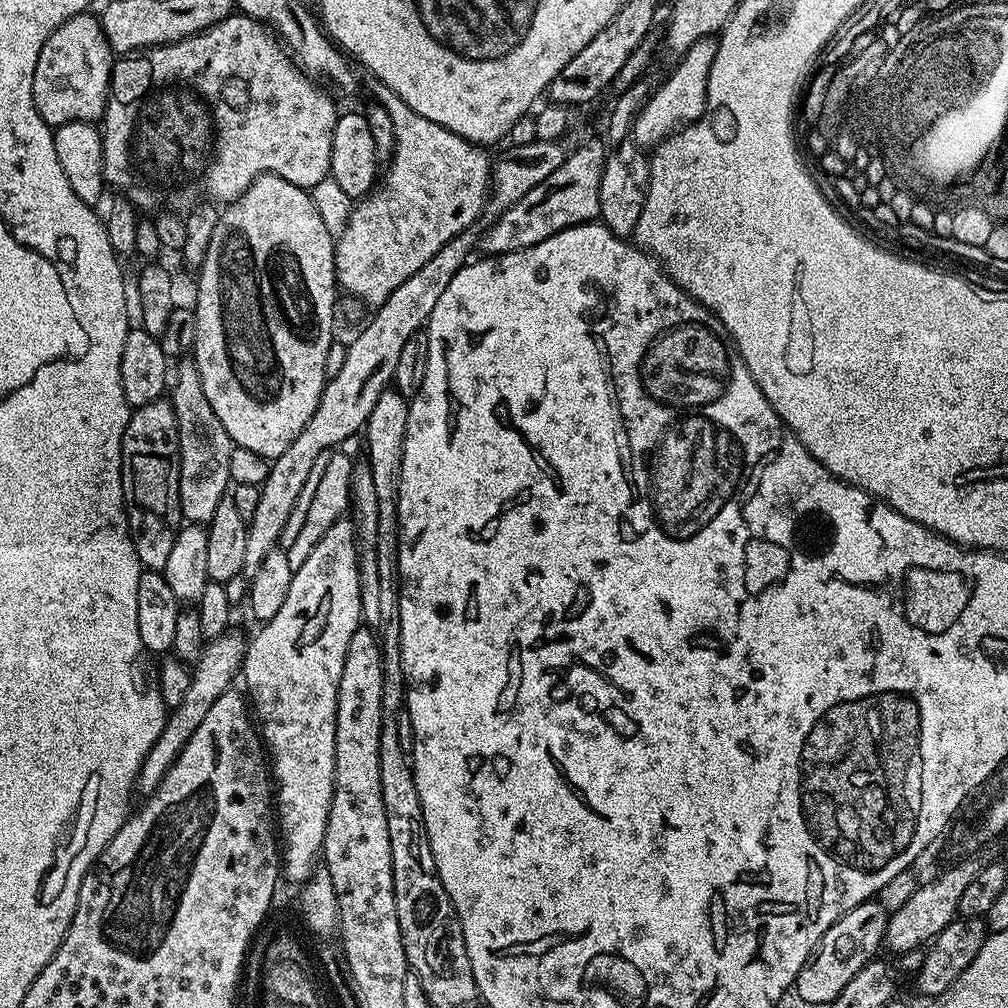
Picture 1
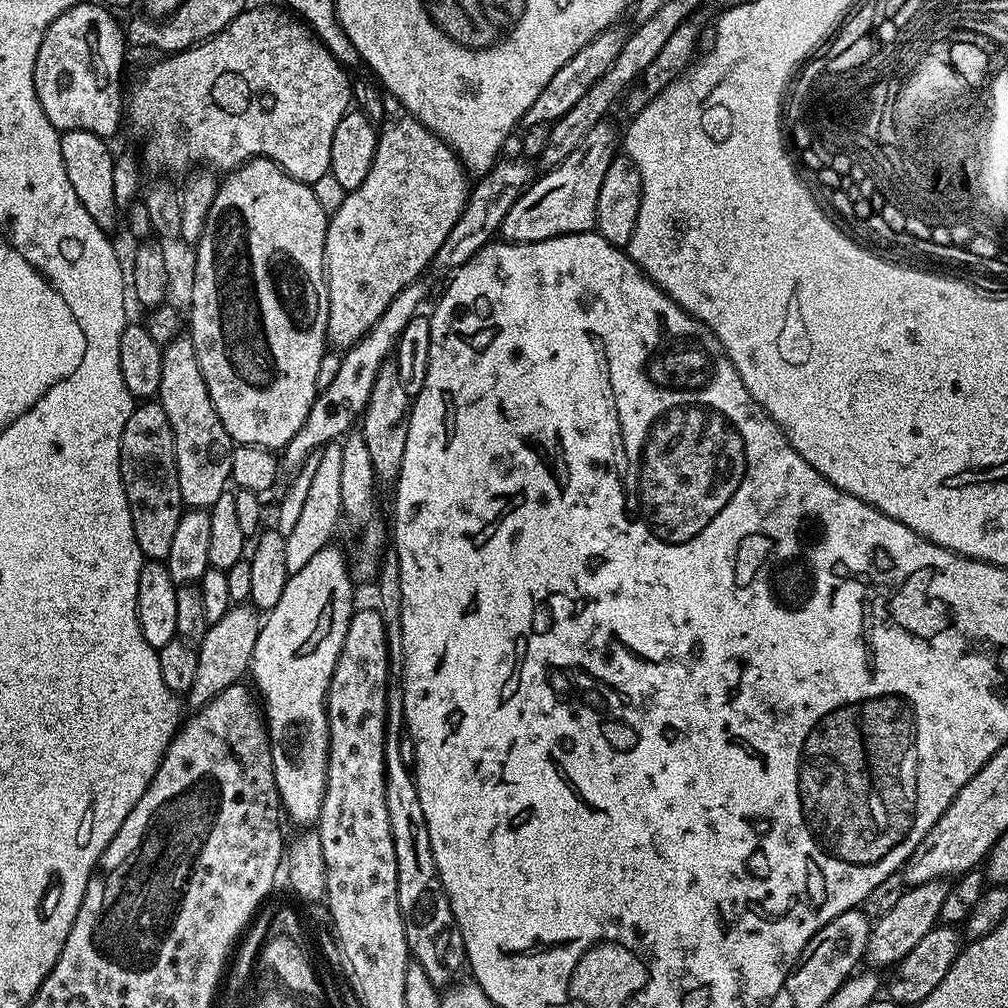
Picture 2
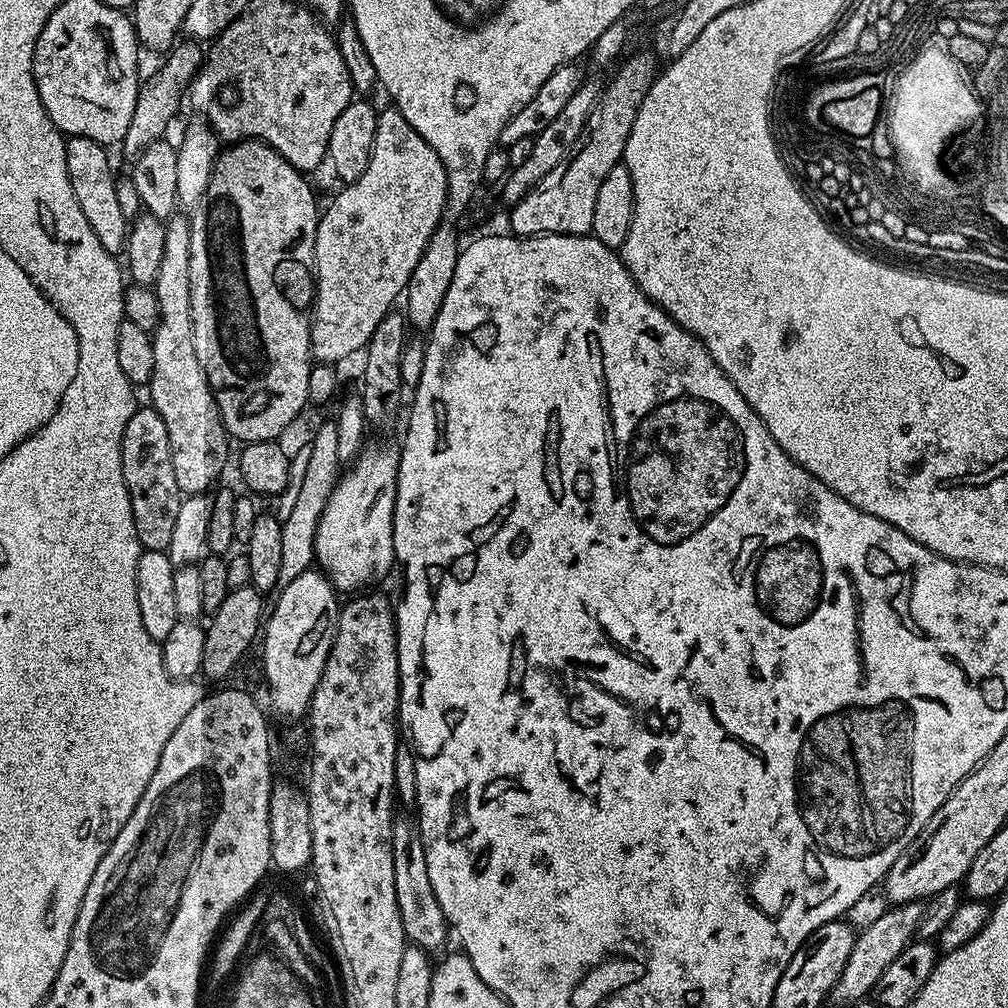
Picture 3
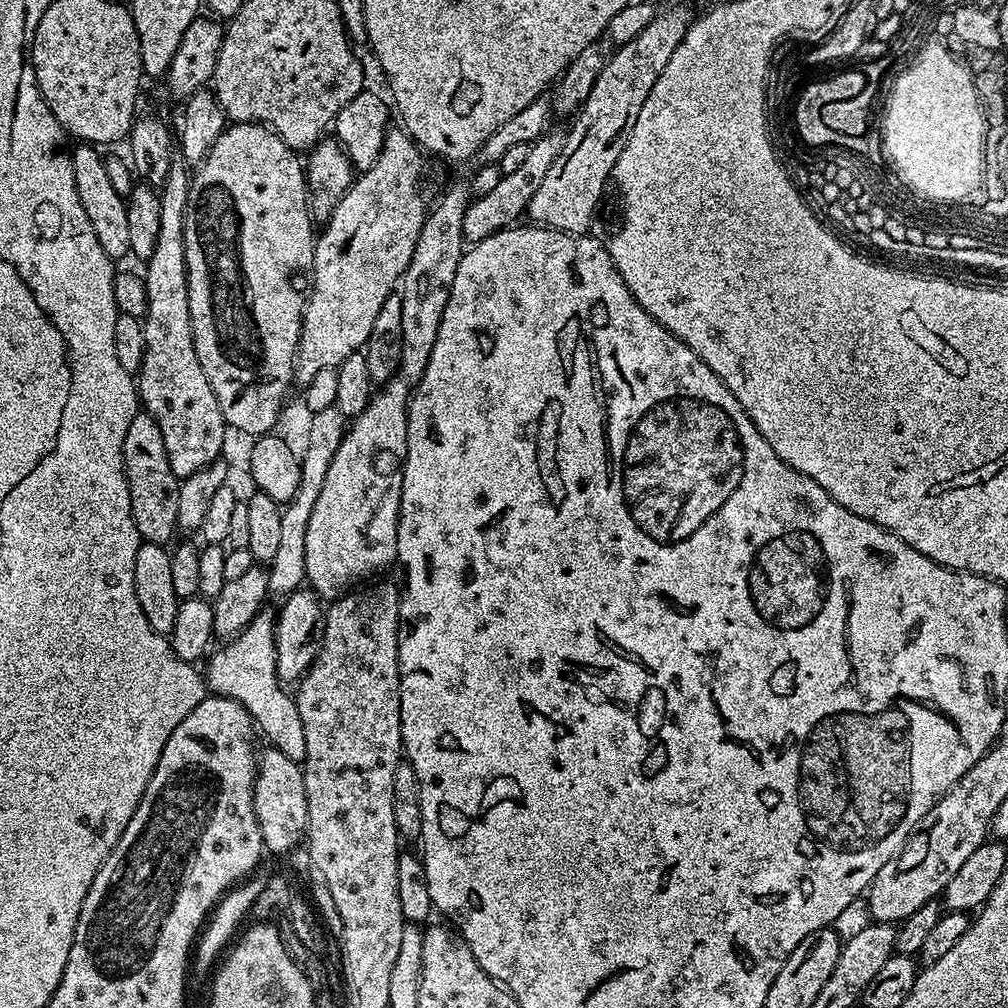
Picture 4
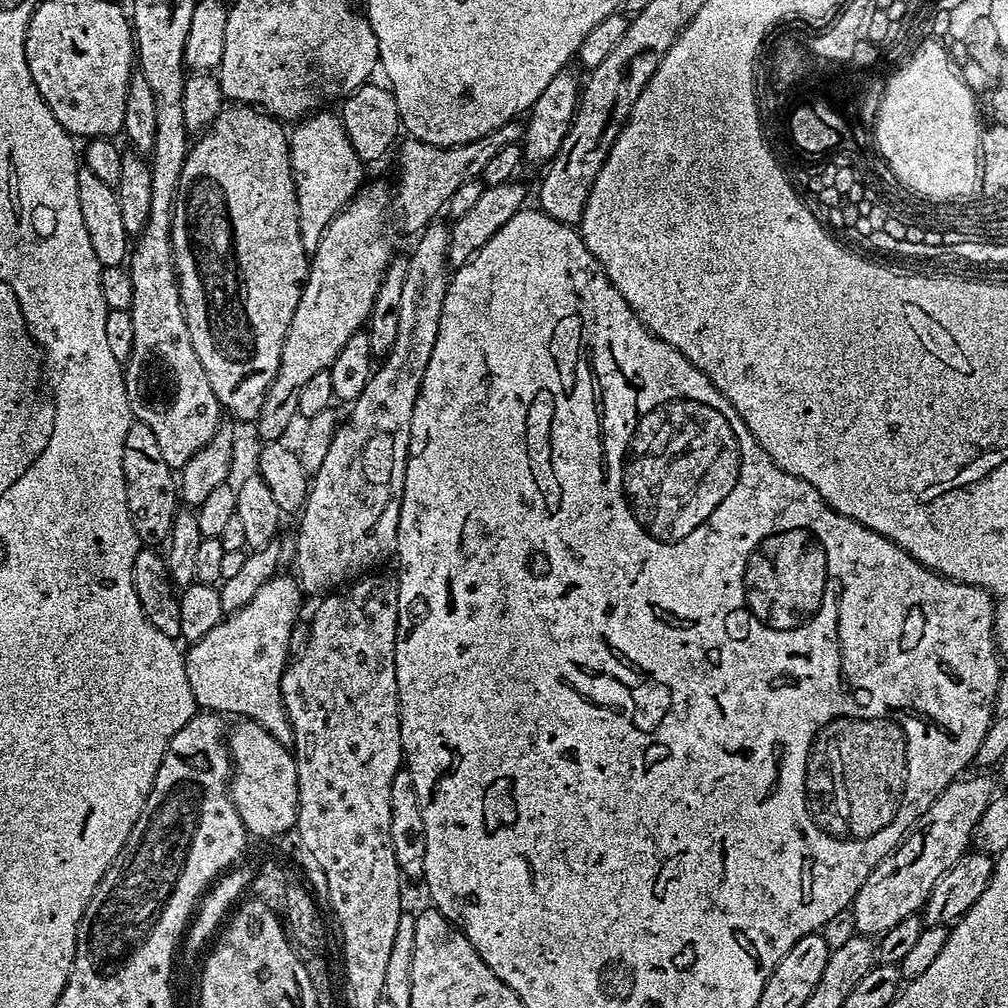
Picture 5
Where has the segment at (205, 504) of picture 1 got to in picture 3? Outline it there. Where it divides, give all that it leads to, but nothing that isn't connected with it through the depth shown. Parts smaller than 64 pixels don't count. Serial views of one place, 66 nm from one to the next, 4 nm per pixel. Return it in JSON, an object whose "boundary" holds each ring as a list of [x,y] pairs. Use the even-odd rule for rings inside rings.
{"boundary":[[[173,214],[165,223],[166,246],[163,247],[162,262],[158,266],[158,278],[154,285],[157,296],[160,320],[152,332],[154,346],[154,370],[150,374],[146,391],[150,399],[150,407],[162,414],[162,422],[166,422],[166,434],[170,438],[170,454],[174,462],[174,478],[178,482],[181,493],[206,492],[212,483],[224,472],[228,464],[229,429],[224,427],[224,417],[220,415],[216,405],[216,393],[208,385],[206,374],[198,362],[198,353],[194,350],[194,322],[192,321],[192,286],[190,278],[190,234],[192,226],[187,215]]]}

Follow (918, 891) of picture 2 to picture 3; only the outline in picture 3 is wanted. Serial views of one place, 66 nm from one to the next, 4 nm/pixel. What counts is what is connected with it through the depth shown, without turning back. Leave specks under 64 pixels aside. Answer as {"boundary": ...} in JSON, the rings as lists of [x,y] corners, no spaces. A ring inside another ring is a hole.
{"boundary":[[[917,902],[914,904],[898,904],[889,907],[888,911],[882,914],[882,918],[875,919],[870,926],[859,929],[854,950],[850,950],[850,958],[846,958],[846,966],[838,982],[832,987],[831,1003],[859,1005],[875,989],[878,978],[902,950],[917,939],[919,923],[922,920],[925,905]]]}

